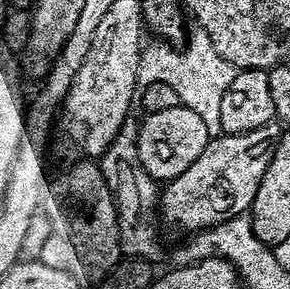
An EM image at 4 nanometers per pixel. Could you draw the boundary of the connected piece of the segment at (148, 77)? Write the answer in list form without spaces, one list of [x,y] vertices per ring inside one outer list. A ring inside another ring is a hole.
[[[197,27],[194,30],[188,34],[183,50],[163,39],[153,39],[150,44],[148,42],[142,48],[139,63],[136,65],[136,83],[141,91],[155,83],[169,85],[177,93],[180,104],[199,115],[207,125],[209,135],[220,136],[220,104],[223,103],[223,96],[237,70],[215,51],[214,44],[204,29]]]

